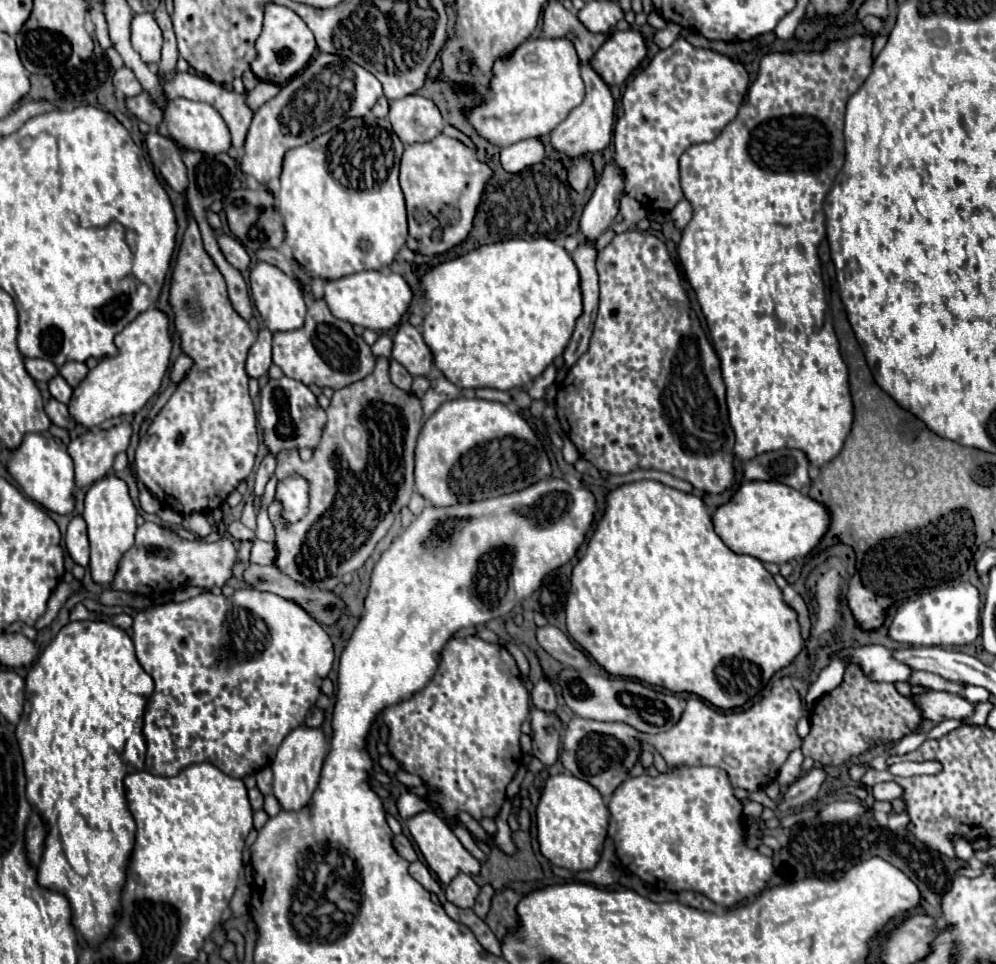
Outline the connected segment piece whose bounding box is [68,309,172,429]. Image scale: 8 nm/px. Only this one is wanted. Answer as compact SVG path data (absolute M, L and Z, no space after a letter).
M148 309L140 313L124 331L114 337L120 353L116 357L104 357L98 367L92 369L86 379L74 389L68 403L70 415L78 425L94 427L106 419L138 413L160 389L166 369L170 365L172 335L168 327L168 315L160 309Z

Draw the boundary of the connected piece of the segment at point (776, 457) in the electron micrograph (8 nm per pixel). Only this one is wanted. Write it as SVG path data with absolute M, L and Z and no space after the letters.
M778 449L760 453L744 463L744 477L748 481L778 481L794 489L802 489L810 481L810 461L800 449Z

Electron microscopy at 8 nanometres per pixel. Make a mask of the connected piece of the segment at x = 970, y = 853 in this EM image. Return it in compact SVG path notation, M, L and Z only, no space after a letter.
M952 835L952 845L956 851L956 857L962 861L970 861L974 857L974 849L966 839L960 839L958 835Z

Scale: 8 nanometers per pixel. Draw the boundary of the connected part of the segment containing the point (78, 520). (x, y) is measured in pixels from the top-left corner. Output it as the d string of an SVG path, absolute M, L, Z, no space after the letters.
M74 517L66 531L66 549L68 555L76 565L88 567L90 563L90 547L88 547L88 535L86 535L86 523L82 517Z

